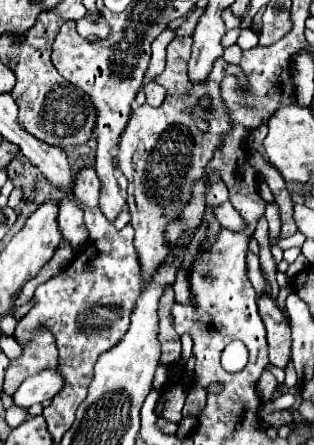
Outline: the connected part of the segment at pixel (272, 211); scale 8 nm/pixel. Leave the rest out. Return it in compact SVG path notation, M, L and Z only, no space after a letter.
M270 202L266 204L266 218L270 224L270 244L274 244L274 240L280 236L280 216L278 216L278 208Z

